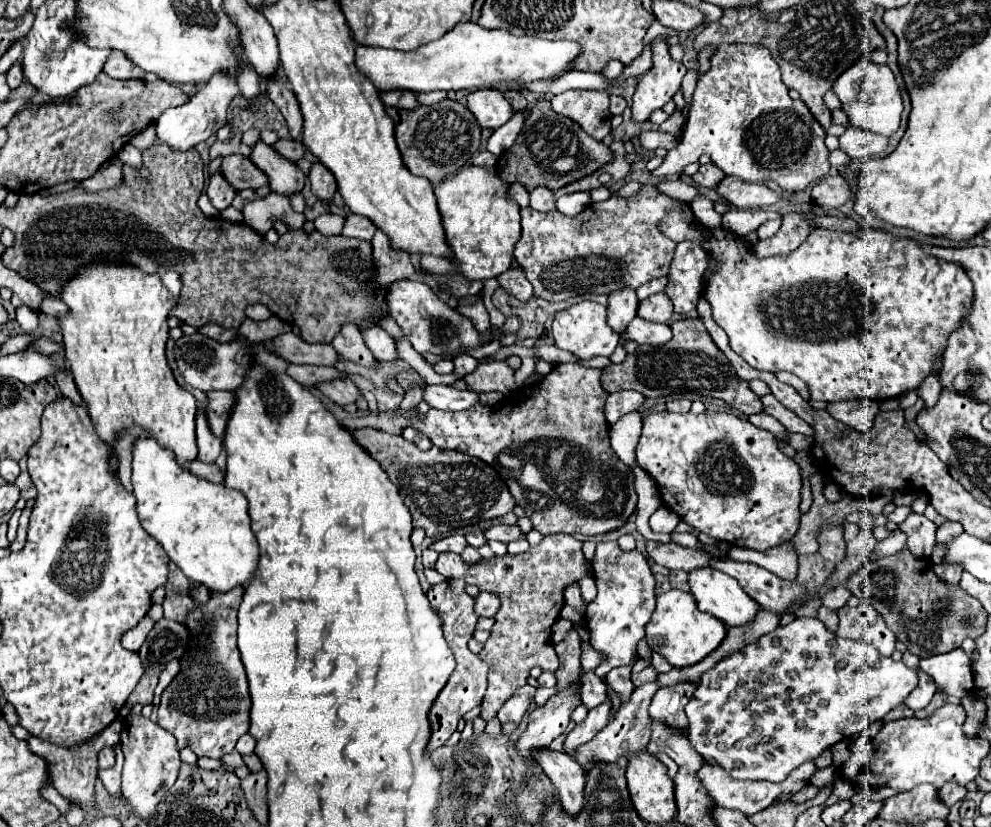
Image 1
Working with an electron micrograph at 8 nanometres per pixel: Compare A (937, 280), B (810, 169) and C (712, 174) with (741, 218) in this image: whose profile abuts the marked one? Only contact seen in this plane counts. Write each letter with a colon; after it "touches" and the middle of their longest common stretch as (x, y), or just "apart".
A: touches (731, 232)
B: apart
C: apart

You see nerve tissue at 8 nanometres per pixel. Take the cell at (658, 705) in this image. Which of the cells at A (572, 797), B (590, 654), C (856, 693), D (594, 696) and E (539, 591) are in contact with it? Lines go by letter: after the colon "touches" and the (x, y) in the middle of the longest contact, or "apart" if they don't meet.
A: apart
B: apart
C: touches (686, 704)
D: apart
E: apart

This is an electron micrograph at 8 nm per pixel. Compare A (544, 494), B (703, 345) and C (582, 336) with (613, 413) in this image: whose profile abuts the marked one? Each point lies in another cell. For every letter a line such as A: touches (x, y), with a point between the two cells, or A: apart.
A: touches (604, 412)
B: touches (630, 389)
C: apart

